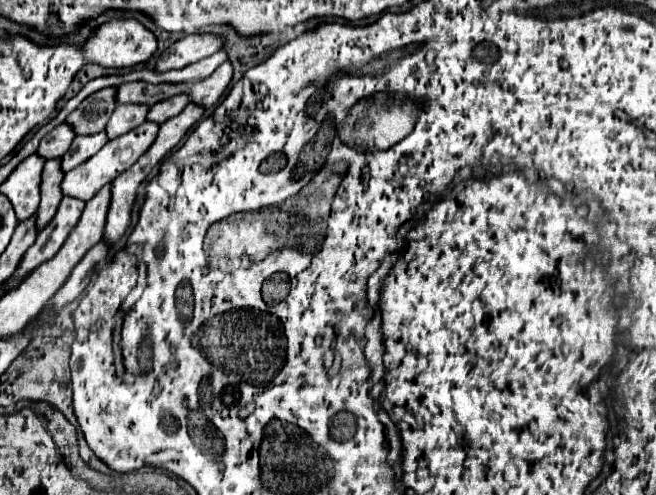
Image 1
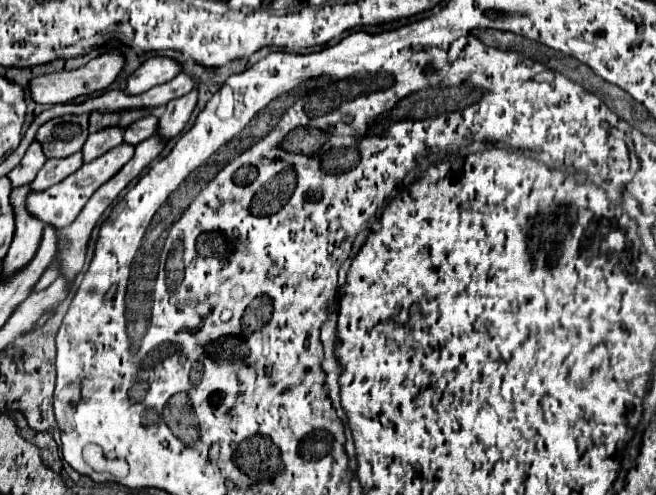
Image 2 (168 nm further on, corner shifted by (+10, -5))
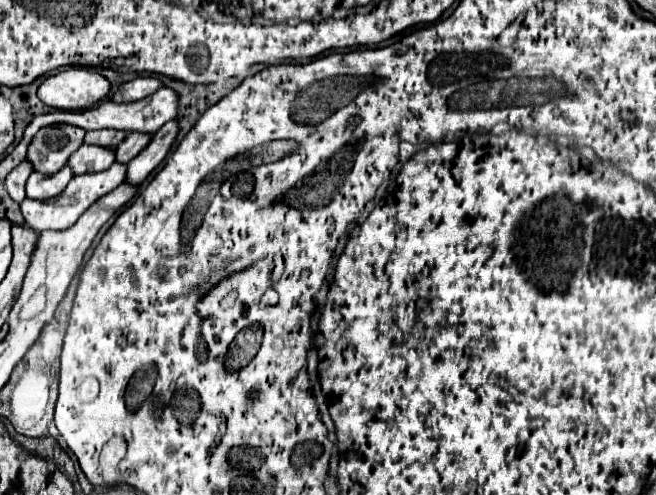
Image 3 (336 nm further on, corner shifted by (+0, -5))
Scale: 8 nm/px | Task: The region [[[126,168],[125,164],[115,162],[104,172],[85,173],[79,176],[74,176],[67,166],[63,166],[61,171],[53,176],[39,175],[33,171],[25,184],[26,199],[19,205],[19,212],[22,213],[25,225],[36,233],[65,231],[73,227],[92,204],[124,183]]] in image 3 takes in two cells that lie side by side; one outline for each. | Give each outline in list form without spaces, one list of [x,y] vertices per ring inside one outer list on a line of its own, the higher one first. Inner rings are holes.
[[[115,162],[104,172],[74,176],[66,185],[66,189],[54,199],[32,200],[26,198],[19,205],[19,212],[22,213],[25,225],[35,230],[36,233],[52,230],[65,231],[67,228],[73,227],[92,204],[97,203],[99,198],[114,191],[120,184],[124,183],[126,168],[125,164]]]
[[[63,166],[61,171],[53,176],[30,174],[25,184],[26,198],[32,200],[48,200],[59,196],[66,189],[66,185],[74,177],[70,167]]]

